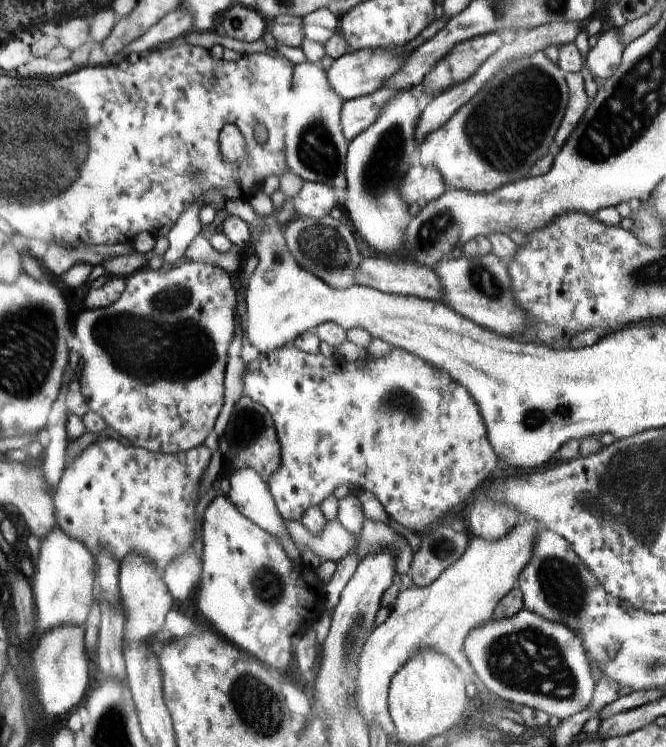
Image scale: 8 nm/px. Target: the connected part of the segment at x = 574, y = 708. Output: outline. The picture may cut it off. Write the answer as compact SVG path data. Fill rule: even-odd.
M524 608L510 618L493 619L483 627L476 628L466 640L466 653L472 668L479 676L479 685L482 684L483 688L502 698L506 704L519 708L530 706L562 721L590 706L596 686L588 658L584 654L585 648L582 648L583 644L580 644L578 637L564 624L546 620L539 613Z

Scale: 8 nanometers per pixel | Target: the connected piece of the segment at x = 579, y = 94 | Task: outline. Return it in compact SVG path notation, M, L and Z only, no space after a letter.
M568 73L568 84L571 85L571 102L568 103L567 115L564 116L563 124L560 127L559 134L556 135L556 146L562 148L574 128L582 120L591 99L586 95L586 84L582 73Z

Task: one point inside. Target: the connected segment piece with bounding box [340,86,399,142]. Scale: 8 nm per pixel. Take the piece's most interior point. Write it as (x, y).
(357, 114)

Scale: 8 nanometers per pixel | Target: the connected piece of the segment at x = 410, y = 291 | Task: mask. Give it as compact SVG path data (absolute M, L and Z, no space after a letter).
M384 256L363 258L354 272L354 285L367 286L380 292L395 295L417 296L433 301L444 300L442 298L442 284L431 267L422 264L407 262L406 260L390 260Z

